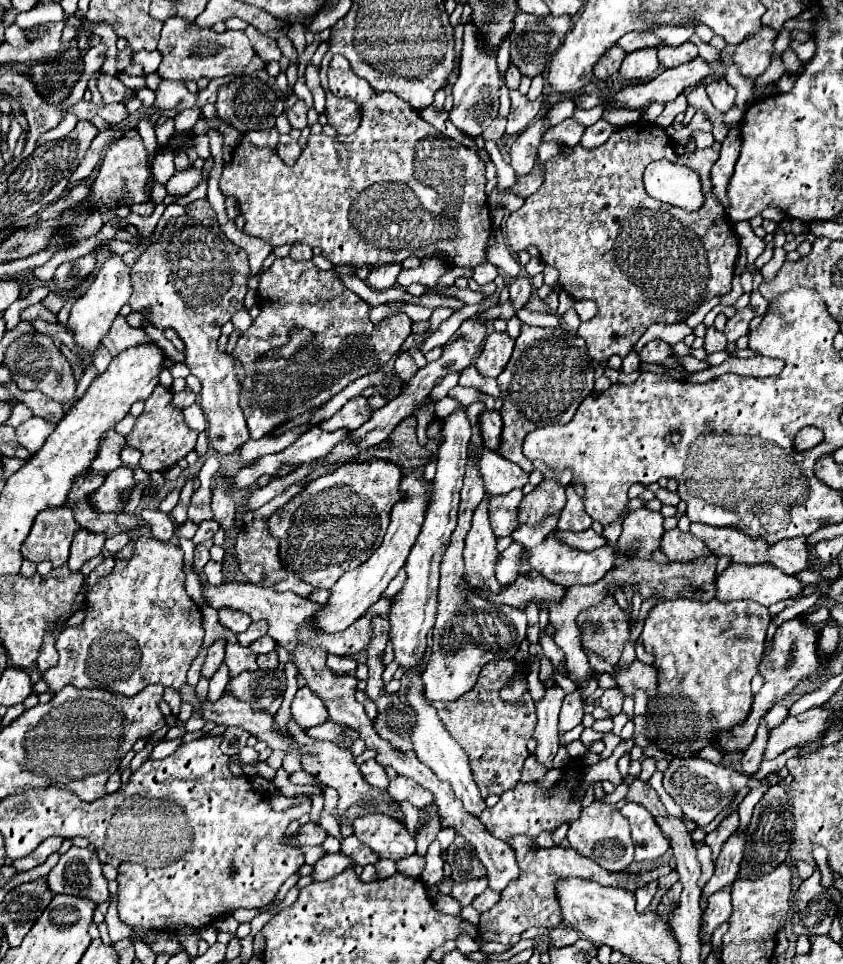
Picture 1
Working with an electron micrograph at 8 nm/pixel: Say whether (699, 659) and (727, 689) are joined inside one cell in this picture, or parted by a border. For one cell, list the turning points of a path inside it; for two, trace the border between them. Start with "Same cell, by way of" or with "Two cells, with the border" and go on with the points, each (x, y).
Same cell, by way of (707, 679)

